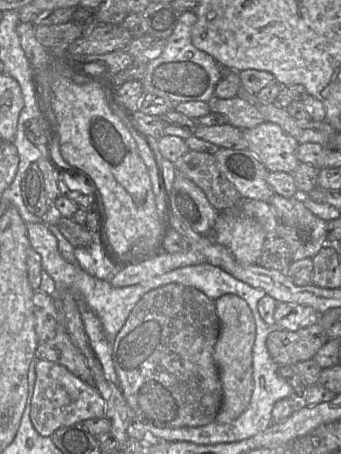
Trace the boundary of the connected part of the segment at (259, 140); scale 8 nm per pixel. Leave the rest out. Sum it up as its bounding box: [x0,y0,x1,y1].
[243,122,300,174]

